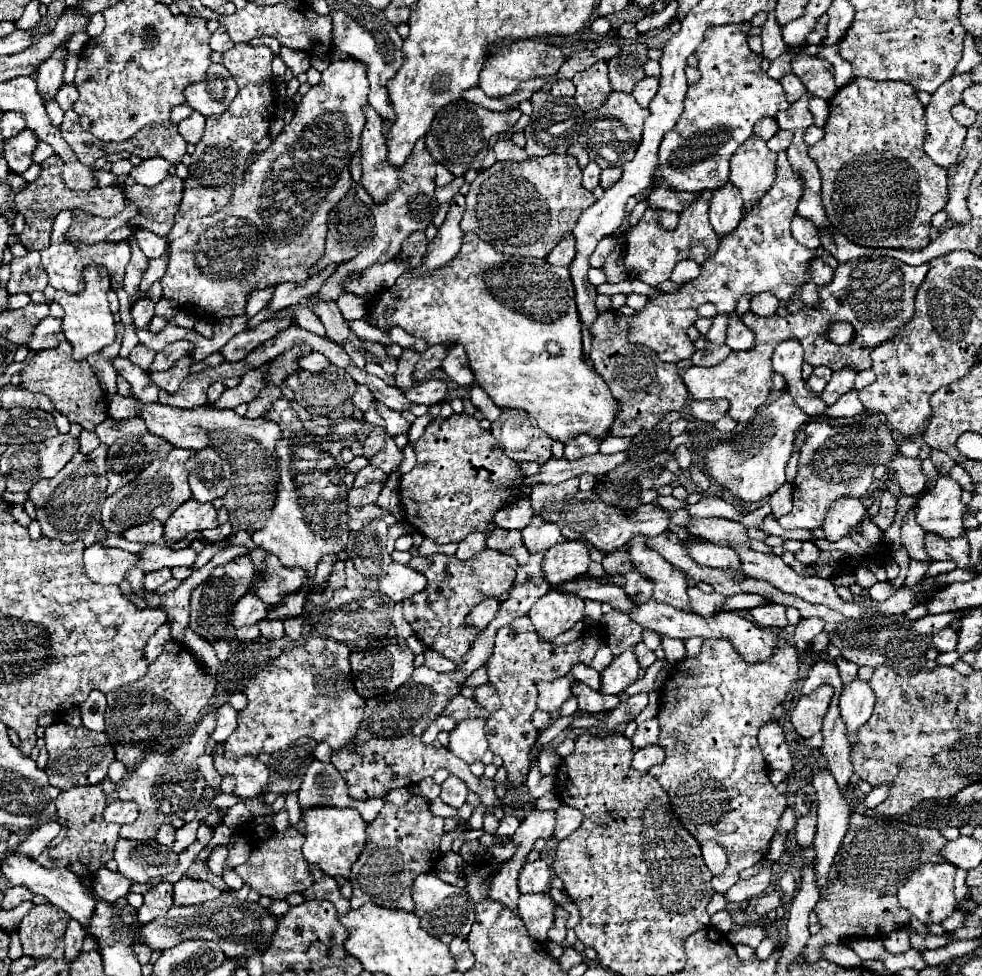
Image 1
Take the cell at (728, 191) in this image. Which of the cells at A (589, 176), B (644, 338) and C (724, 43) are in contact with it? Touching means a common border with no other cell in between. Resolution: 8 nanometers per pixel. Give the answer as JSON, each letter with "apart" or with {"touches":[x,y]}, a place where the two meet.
{"A":"apart","B":{"touches":[734,229]},"C":{"touches":[722,185]}}

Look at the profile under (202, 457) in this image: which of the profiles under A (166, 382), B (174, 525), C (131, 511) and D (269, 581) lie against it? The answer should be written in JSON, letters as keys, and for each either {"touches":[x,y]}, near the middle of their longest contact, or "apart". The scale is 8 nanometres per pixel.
{"A":"apart","B":{"touches":[200,501]},"C":{"touches":[187,474]},"D":"apart"}

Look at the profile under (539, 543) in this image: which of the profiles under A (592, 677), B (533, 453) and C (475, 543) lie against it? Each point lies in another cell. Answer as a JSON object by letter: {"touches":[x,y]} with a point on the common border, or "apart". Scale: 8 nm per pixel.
{"A":"apart","B":"apart","C":"apart"}

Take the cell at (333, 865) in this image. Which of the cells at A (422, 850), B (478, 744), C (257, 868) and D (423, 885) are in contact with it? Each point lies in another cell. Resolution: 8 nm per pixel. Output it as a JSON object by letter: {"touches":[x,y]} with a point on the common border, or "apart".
{"A":{"touches":[361,852]},"B":"apart","C":{"touches":[301,850]},"D":"apart"}

